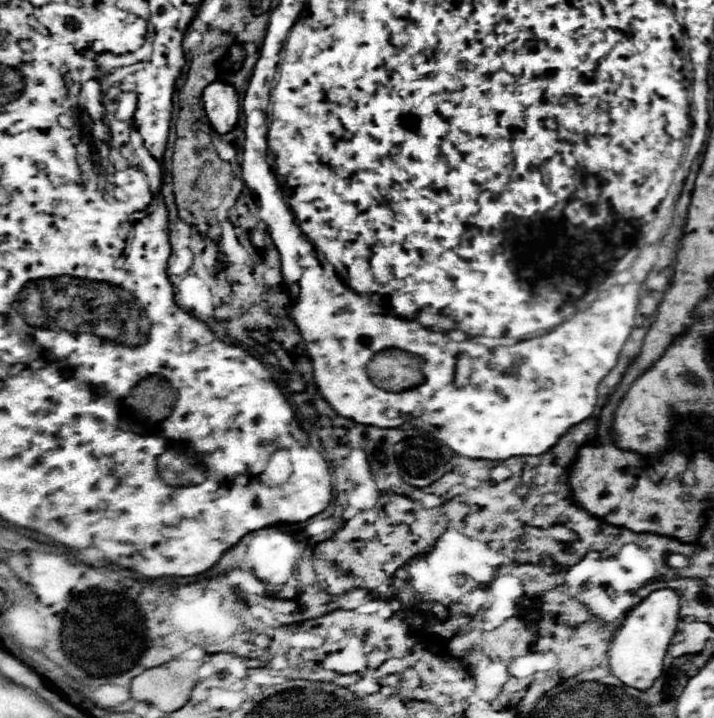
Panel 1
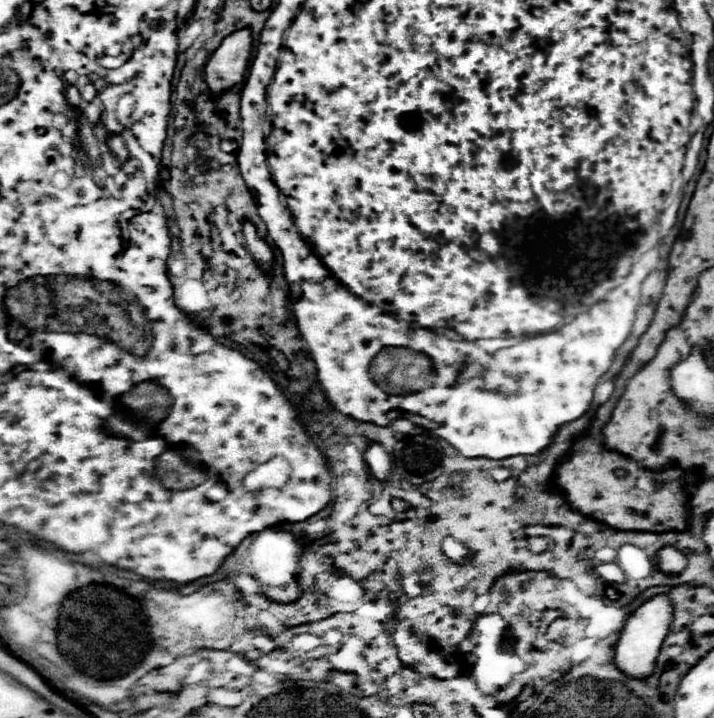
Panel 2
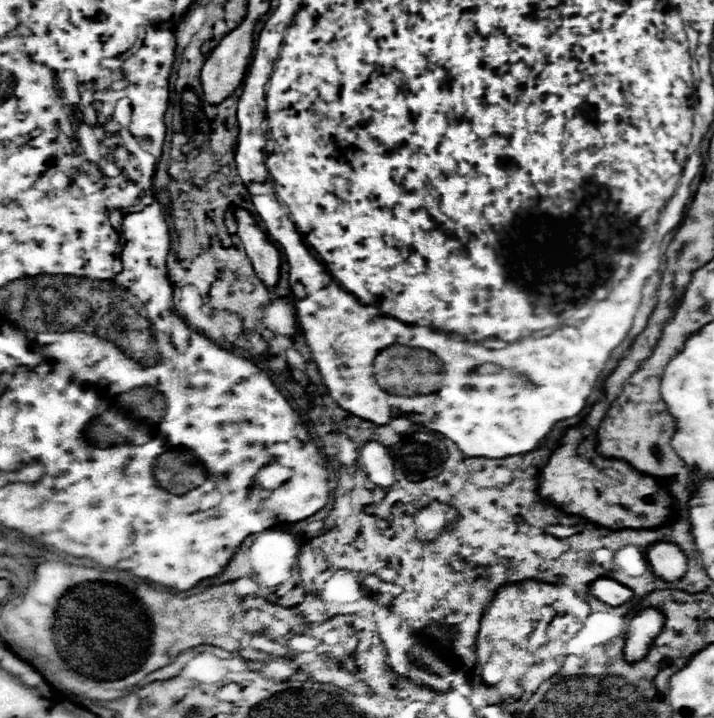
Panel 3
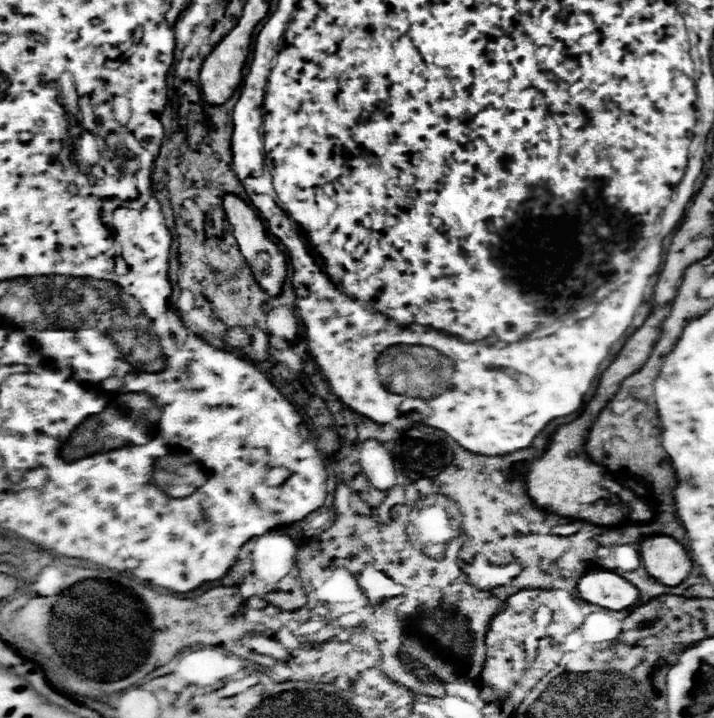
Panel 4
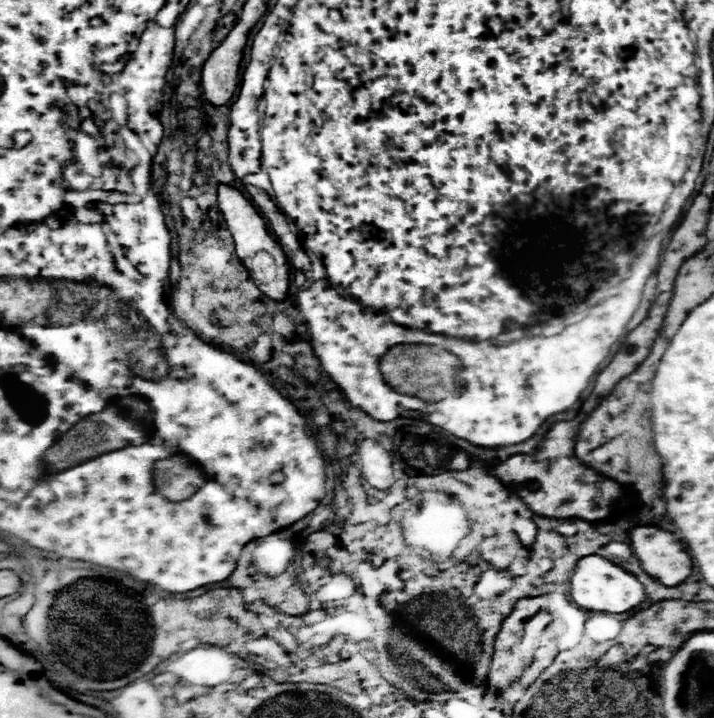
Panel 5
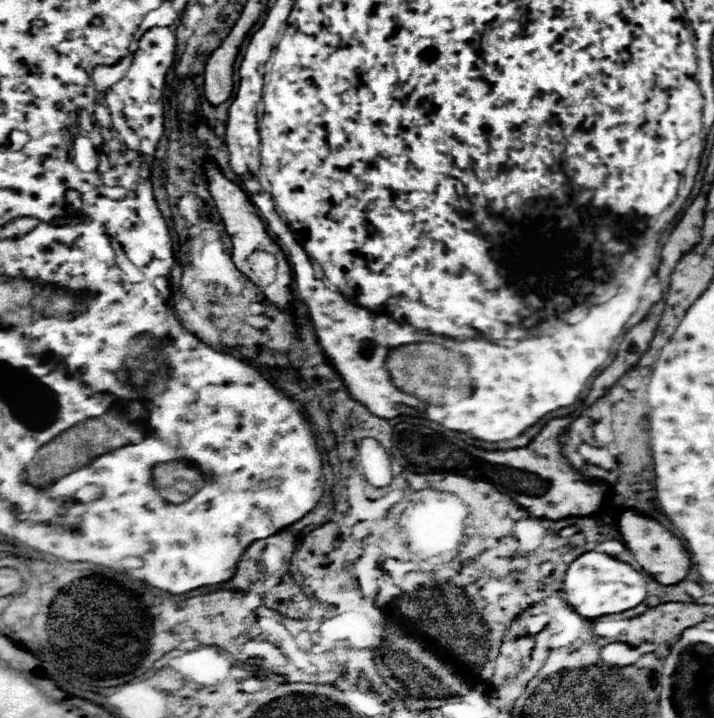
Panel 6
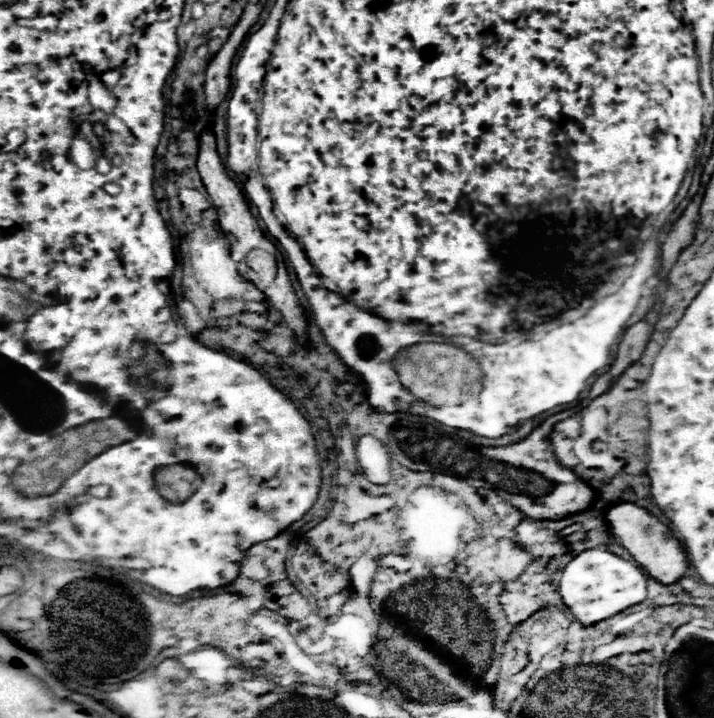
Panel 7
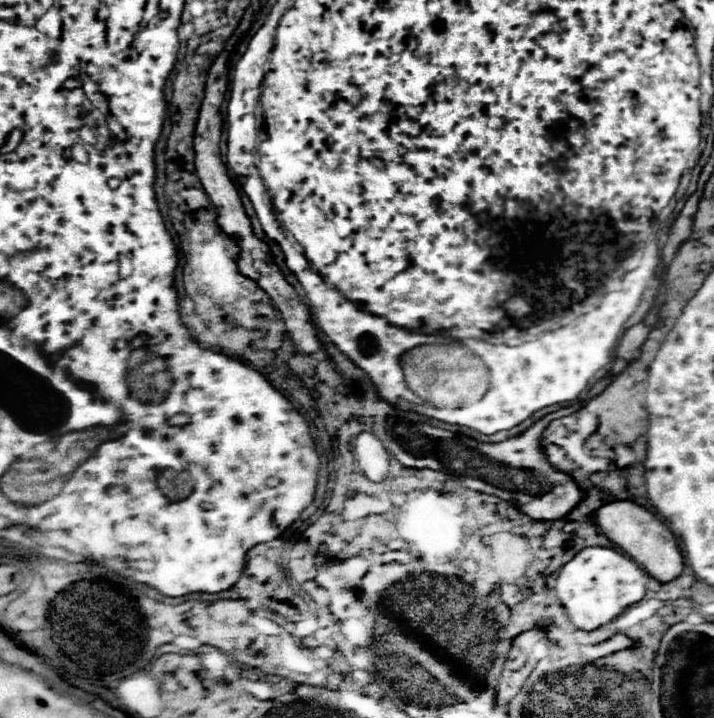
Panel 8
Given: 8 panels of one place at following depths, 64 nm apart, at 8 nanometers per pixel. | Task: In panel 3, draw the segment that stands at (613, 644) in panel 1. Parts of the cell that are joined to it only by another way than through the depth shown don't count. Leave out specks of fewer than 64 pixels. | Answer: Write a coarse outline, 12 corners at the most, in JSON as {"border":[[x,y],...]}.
{"border":[[644,608],[624,636],[624,660],[644,660],[666,618]]}

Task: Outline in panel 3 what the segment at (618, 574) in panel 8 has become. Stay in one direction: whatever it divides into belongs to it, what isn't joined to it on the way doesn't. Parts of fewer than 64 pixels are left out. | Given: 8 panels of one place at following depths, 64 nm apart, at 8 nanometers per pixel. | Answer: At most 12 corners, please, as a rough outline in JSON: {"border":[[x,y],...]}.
{"border":[[610,578],[590,586],[598,600],[620,606],[632,598],[630,588]]}

